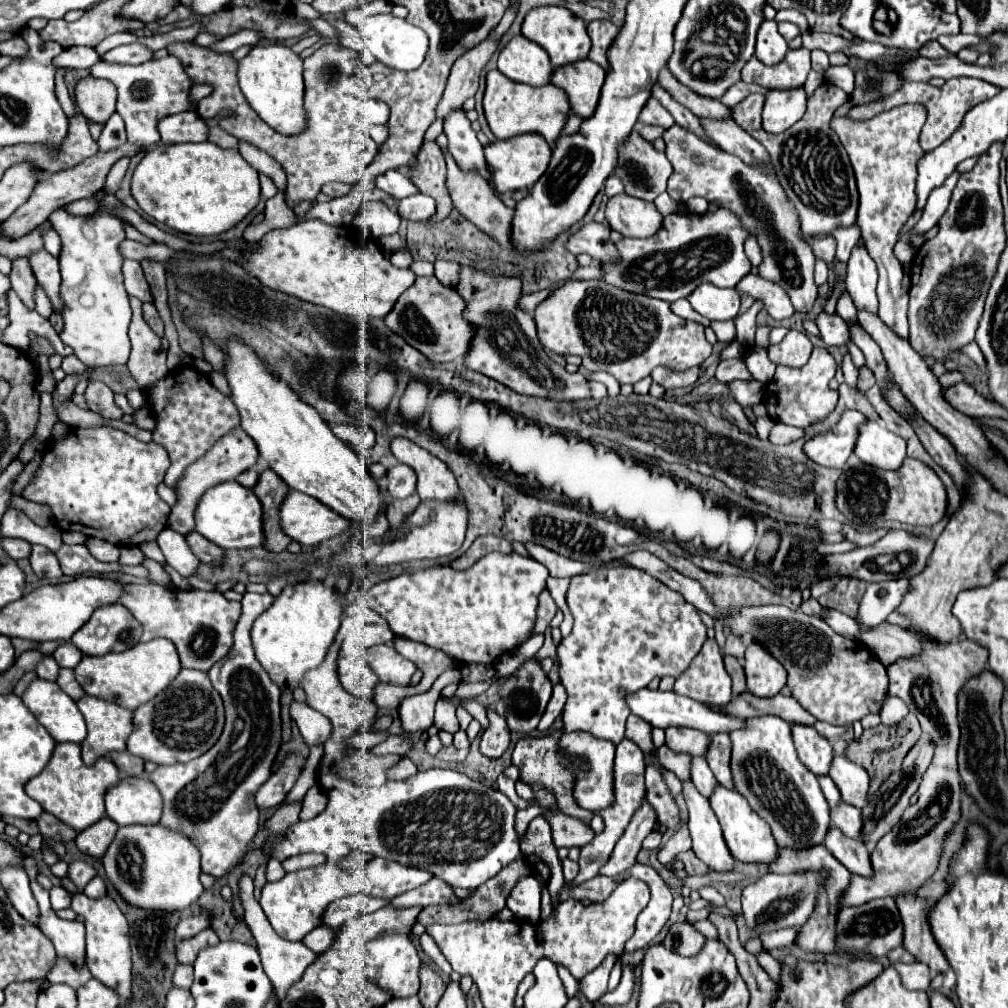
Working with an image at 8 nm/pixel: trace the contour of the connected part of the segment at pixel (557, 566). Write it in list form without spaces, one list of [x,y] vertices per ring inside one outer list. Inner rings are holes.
[[[532,542],[526,544],[526,550],[530,552],[530,556],[534,560],[538,560],[540,564],[544,564],[548,568],[550,576],[556,576],[556,578],[576,576],[576,574],[582,574],[582,570],[590,568],[590,564],[580,564],[576,560],[568,560],[566,556],[560,556],[556,552],[548,552],[548,548],[542,548],[542,546],[532,544]]]

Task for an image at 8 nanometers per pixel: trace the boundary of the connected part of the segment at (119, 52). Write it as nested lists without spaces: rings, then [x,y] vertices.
[[[126,44],[126,46],[118,46],[110,52],[106,52],[102,56],[102,60],[106,62],[118,62],[118,64],[144,64],[154,60],[154,50],[144,46],[144,44]]]

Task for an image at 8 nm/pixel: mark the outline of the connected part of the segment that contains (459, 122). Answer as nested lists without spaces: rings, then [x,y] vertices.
[[[464,110],[452,112],[444,122],[444,134],[448,136],[448,150],[456,160],[462,172],[478,172],[494,190],[488,162],[484,158],[484,148],[476,138],[476,132],[470,128],[470,120],[464,116]]]

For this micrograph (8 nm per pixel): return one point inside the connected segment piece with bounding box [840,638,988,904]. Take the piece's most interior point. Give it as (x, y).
(904, 857)

